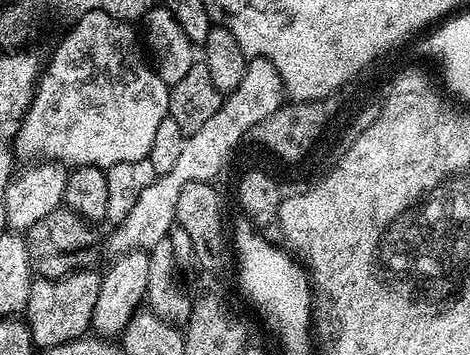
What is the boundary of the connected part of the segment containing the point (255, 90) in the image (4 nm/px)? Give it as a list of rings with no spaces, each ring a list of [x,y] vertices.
[[[263,59],[248,60],[243,81],[239,81],[239,89],[224,96],[221,107],[198,131],[192,132],[183,145],[183,153],[175,160],[175,169],[166,175],[158,175],[157,180],[147,189],[143,189],[139,201],[135,201],[131,213],[112,228],[114,252],[122,253],[134,249],[148,249],[166,238],[169,230],[174,230],[177,218],[179,193],[183,193],[183,185],[188,183],[208,183],[216,180],[217,168],[225,160],[230,144],[238,135],[248,136],[263,117],[275,113],[283,105],[283,88],[281,78],[276,69]]]

